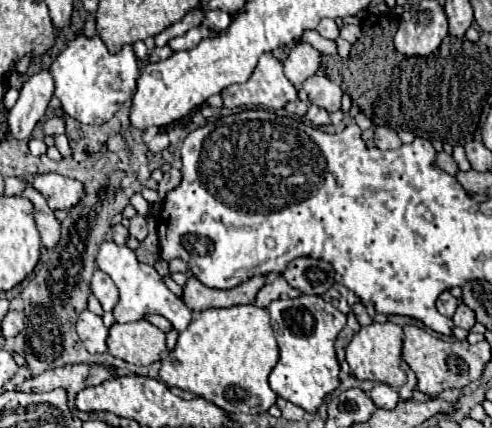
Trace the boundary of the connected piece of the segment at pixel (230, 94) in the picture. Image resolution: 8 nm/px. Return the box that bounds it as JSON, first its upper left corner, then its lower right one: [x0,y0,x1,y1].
[220,53,298,109]

